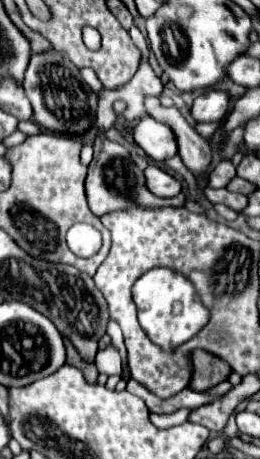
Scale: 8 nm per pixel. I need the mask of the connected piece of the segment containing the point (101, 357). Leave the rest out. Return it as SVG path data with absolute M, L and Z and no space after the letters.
M107 345L105 349L101 349L95 357L95 367L99 369L99 373L105 375L121 375L121 357L117 353L117 349L113 345Z

